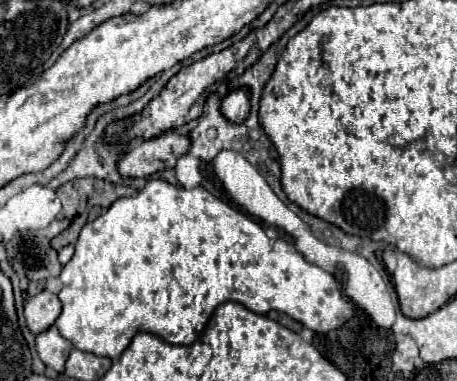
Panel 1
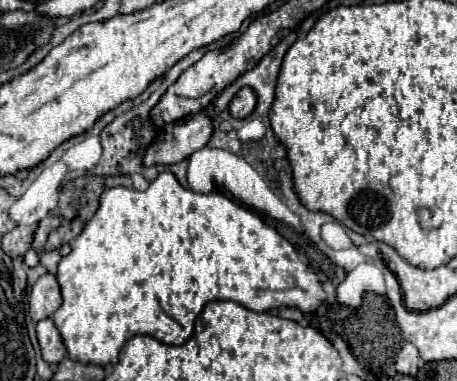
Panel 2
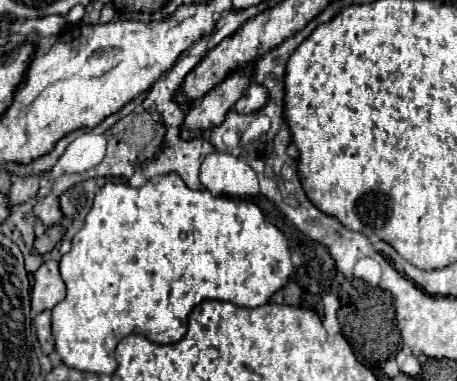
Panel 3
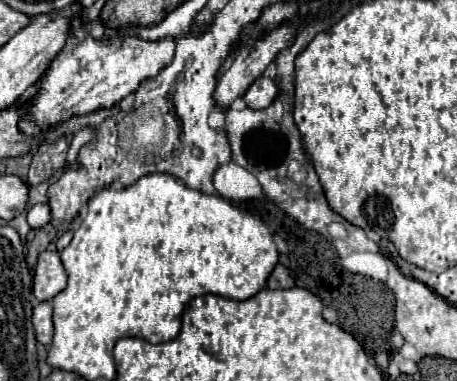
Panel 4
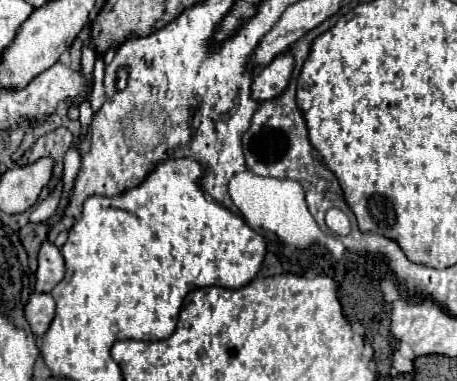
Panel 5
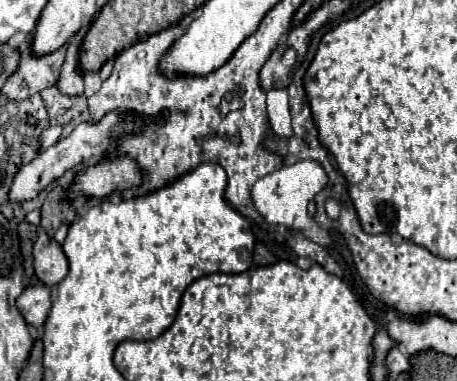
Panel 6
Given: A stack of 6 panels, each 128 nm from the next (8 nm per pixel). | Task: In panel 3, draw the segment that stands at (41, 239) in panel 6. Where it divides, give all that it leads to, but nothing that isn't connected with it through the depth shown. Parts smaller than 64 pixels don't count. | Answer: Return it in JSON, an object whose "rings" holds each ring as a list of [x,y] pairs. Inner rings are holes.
{"rings":[[[44,260],[42,266],[34,272],[32,284],[32,312],[52,310],[66,296],[66,286],[58,270],[58,262]]]}

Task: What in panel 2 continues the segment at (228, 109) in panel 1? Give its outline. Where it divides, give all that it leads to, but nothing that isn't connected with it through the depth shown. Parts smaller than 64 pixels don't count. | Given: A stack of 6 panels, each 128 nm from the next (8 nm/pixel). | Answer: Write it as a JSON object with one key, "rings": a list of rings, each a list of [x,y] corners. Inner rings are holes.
{"rings":[[[242,88],[234,96],[234,100],[230,102],[228,108],[230,108],[230,114],[234,118],[248,118],[254,112],[254,108],[256,108],[256,94],[254,94],[254,90],[252,88]]]}

